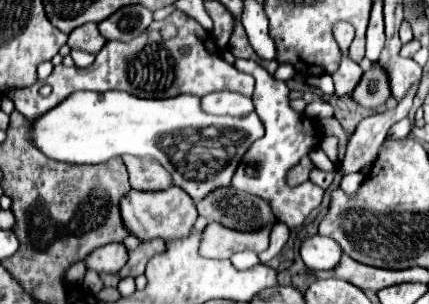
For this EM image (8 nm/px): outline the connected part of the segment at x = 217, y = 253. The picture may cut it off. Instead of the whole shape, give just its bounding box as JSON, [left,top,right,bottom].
[200,223,272,259]

